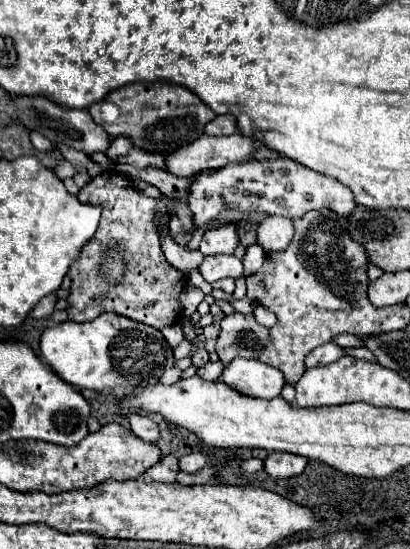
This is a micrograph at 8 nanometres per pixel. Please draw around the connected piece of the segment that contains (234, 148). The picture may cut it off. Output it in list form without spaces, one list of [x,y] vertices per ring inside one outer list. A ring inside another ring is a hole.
[[[241,133],[229,137],[199,137],[193,143],[165,155],[165,169],[177,177],[191,177],[199,171],[215,169],[223,163],[249,161],[251,153],[263,147],[259,141]]]

